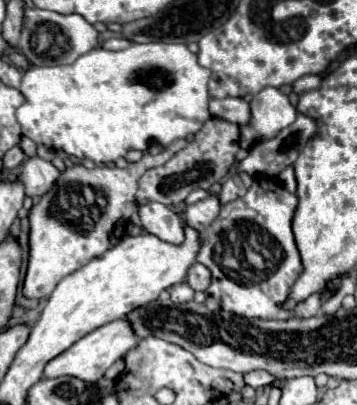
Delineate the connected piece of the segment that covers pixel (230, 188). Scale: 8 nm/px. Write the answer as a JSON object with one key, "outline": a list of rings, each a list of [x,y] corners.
{"outline":[[[228,177],[222,183],[222,189],[220,189],[220,201],[222,201],[222,205],[228,203],[228,201],[232,201],[232,199],[236,199],[238,195],[240,195],[240,187],[234,183],[232,177]]]}

